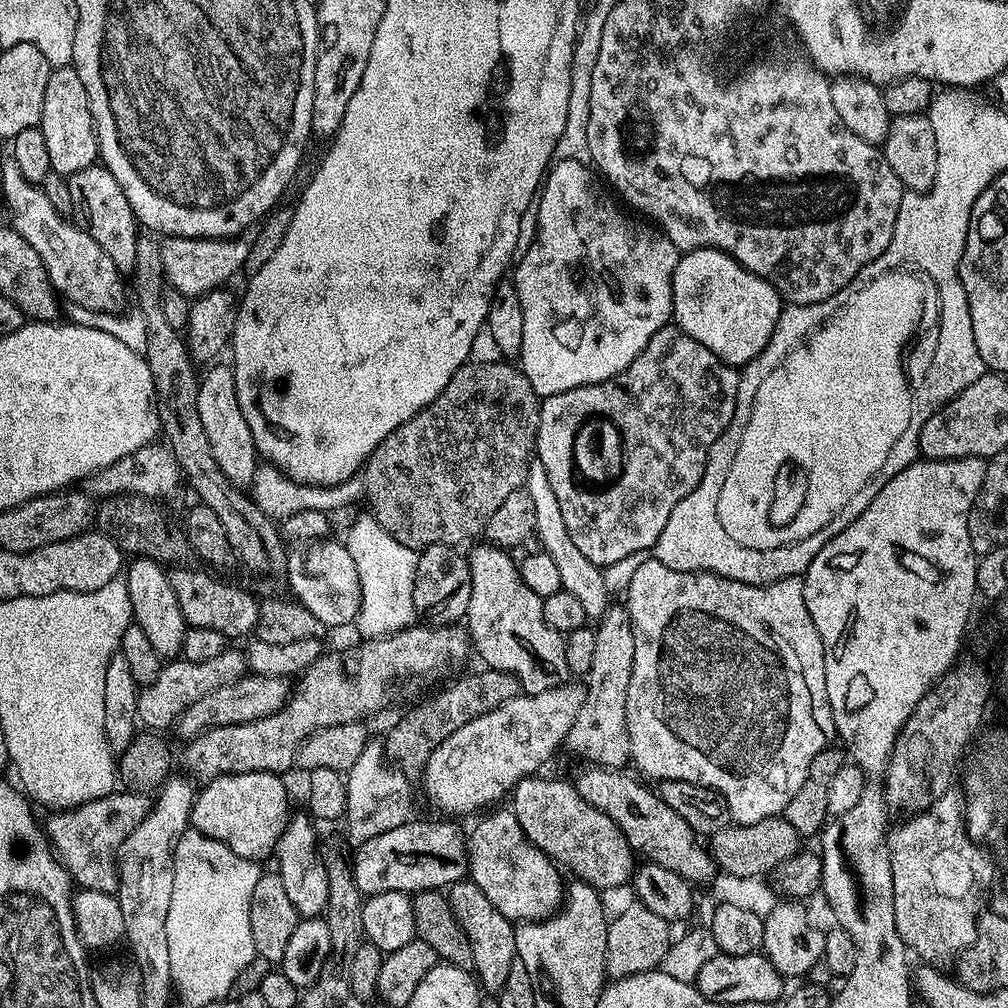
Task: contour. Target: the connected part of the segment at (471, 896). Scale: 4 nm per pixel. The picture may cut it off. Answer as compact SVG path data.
M461 878L451 885L446 892L448 904L457 922L462 926L466 938L472 943L472 968L478 977L478 983L485 993L498 994L506 986L510 966L516 958L516 928L513 921L507 920L482 894L471 878Z

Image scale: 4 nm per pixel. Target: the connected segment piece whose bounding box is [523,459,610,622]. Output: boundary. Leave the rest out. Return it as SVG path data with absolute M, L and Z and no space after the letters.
M533 459L529 464L528 477L523 489L530 494L530 499L534 502L535 539L537 541L540 539L539 547L548 552L550 558L554 558L554 564L558 566L561 589L578 598L578 603L586 609L589 621L598 622L610 607L610 600L608 600L610 593L604 581L604 573L582 554L582 550L578 550L578 546L574 546L574 541L570 538L570 530L566 530L566 522L562 519L558 497L550 486L550 478L546 478L546 470L540 460Z

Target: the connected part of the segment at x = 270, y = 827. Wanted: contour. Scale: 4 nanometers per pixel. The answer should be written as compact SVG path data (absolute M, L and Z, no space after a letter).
M239 772L215 776L197 791L192 802L190 824L195 831L220 840L234 854L247 860L264 862L276 850L282 830L288 825L288 792L274 772Z

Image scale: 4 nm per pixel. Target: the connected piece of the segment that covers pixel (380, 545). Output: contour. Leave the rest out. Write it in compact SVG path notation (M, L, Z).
M371 514L358 517L349 526L346 543L350 558L354 558L354 566L358 568L358 582L362 586L360 613L354 621L354 628L361 632L361 637L377 640L379 636L389 636L413 627L418 620L414 606L417 549L402 546L402 542L391 536Z

